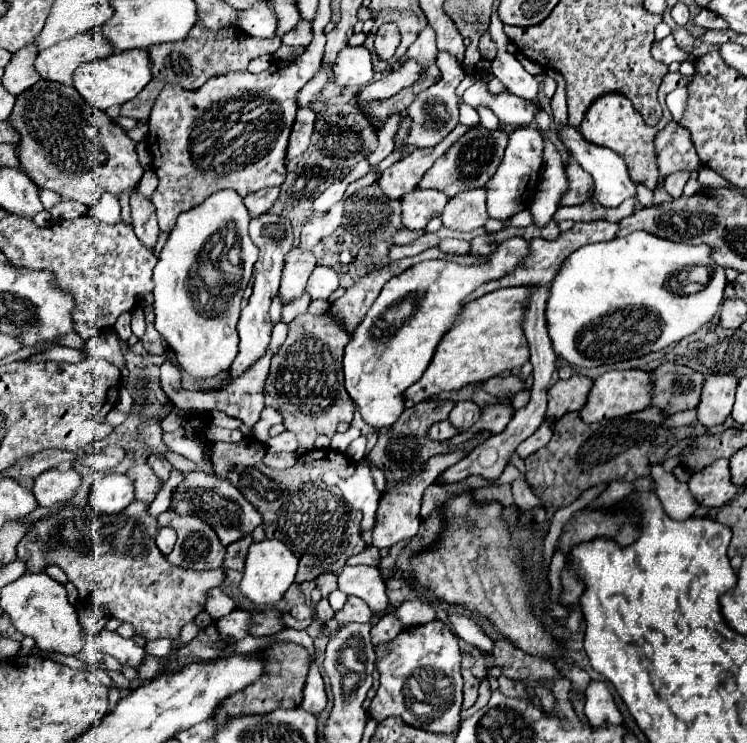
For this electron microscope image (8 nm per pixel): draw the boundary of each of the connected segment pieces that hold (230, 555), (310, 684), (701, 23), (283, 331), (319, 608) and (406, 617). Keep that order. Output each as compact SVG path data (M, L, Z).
M251 536L241 538L239 542L233 542L227 546L227 556L223 562L223 568L233 568L233 570L243 570L245 566L245 558L247 558L247 550L251 546Z
M311 664L311 670L305 682L305 698L301 702L301 708L311 714L319 714L325 706L327 706L327 694L323 688L323 678L319 674L319 668Z
M701 10L695 18L693 18L695 26L705 28L705 30L721 30L725 28L725 22L721 22L721 18L713 18L713 14L709 14L709 10Z
M278 322L274 325L269 345L273 355L275 355L278 352L279 347L285 341L287 337L287 332L288 326L285 323Z
M323 598L317 606L315 606L315 618L319 620L319 622L329 622L331 618L335 616L335 612L331 610L331 606L329 606L329 600L327 598Z
M413 598L413 602L403 602L399 606L399 610L391 610L395 616L399 616L399 620L409 628L409 626L417 626L417 624L425 624L435 620L435 610L431 604Z

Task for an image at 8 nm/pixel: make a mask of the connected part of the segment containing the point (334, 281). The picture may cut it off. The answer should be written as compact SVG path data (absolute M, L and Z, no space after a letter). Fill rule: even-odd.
M317 266L317 268L313 270L313 274L309 276L307 292L311 294L313 300L317 300L317 298L327 300L329 294L335 292L335 288L339 288L339 278L337 278L337 272L335 272L333 268Z

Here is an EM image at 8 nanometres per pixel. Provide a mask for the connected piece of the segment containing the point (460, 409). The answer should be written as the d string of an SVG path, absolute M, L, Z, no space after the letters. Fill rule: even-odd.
M457 402L449 414L449 422L459 432L465 432L477 422L477 416L481 416L481 408L475 402Z

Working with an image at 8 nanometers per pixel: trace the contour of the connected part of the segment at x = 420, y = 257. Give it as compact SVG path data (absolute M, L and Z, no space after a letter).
M439 248L425 250L425 252L417 254L417 256L411 256L411 258L403 258L403 260L391 262L389 266L383 266L383 268L379 268L379 270L371 270L367 276L363 276L361 280L357 280L351 288L347 288L347 292L345 292L341 298L337 298L337 300L331 304L331 308L329 308L331 314L333 314L337 320L341 320L341 324L343 324L345 330L347 330L347 334L353 334L353 330L355 330L355 328L359 326L359 322L365 318L369 306L375 302L375 298L379 296L379 292L381 292L381 288L383 288L383 284L385 284L387 280L391 280L393 276L405 272L407 268L411 268L411 266L423 262L423 260L437 260L437 258L439 258L439 260L451 260L451 262L463 264L463 266L473 266L473 264L483 264L483 262L487 262L487 258L483 258L483 256L475 256L475 254L465 254L465 256L459 254L459 256L457 256L457 254L443 254Z

